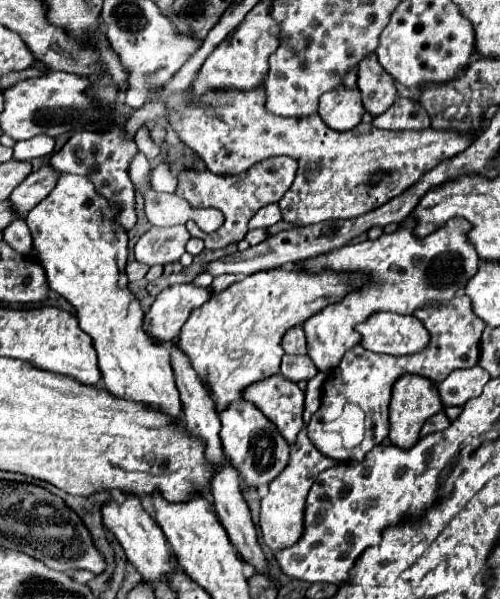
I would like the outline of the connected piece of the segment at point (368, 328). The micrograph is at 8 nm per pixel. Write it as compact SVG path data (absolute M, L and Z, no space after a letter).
M377 312L359 324L357 330L363 336L361 346L379 354L407 356L429 346L429 332L415 316Z

